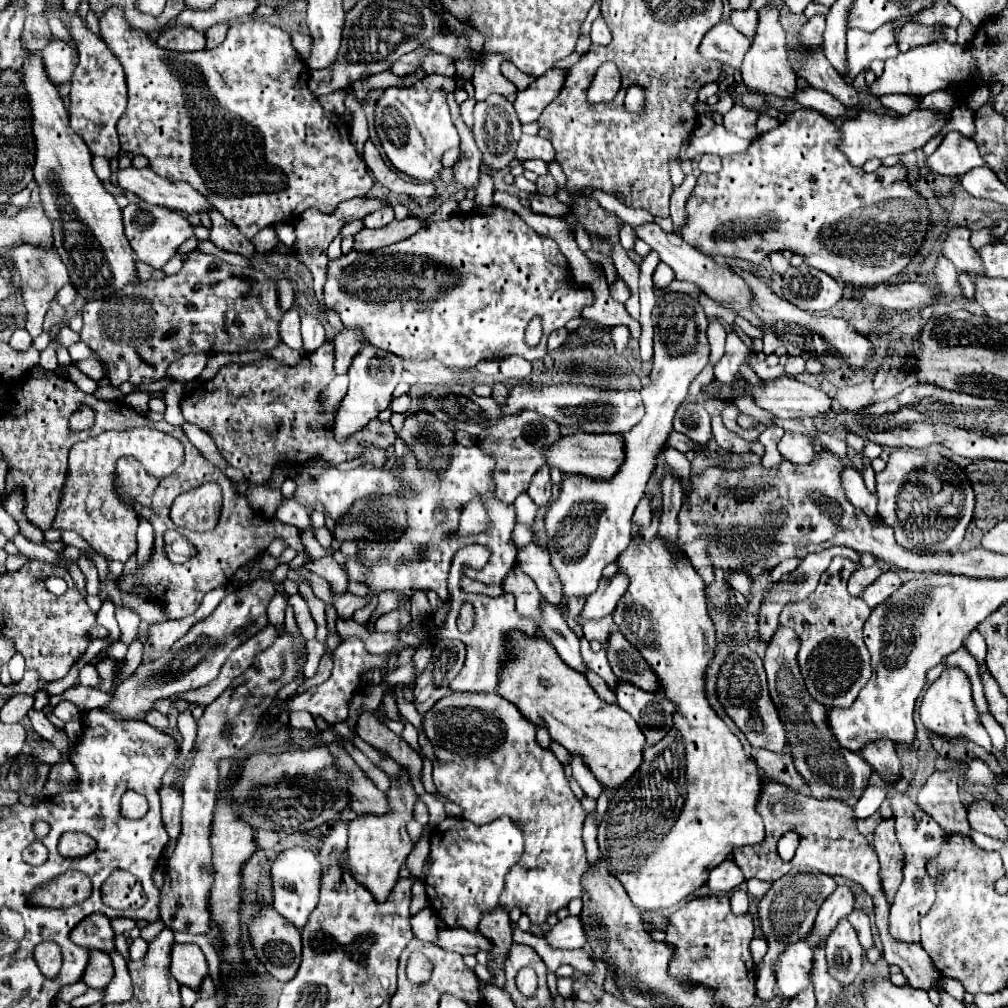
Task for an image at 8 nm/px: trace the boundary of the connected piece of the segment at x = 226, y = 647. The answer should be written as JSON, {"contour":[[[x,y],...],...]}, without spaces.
{"contour":[[[260,578],[230,592],[208,618],[196,622],[168,652],[162,652],[160,662],[144,662],[126,680],[118,682],[112,692],[112,702],[102,706],[102,710],[112,714],[116,720],[142,720],[156,702],[168,700],[180,692],[196,690],[214,680],[228,654],[268,624],[266,608],[272,596],[274,584]]]}

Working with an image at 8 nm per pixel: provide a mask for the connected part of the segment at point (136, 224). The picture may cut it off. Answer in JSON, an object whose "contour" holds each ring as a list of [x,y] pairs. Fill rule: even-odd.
{"contour":[[[144,202],[128,204],[124,208],[124,228],[136,258],[154,268],[162,268],[176,254],[178,246],[194,236],[192,224],[180,212],[168,208],[152,208],[152,204],[144,204]]]}

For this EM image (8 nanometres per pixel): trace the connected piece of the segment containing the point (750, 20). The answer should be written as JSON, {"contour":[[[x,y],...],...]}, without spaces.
{"contour":[[[746,8],[746,10],[732,10],[730,14],[730,24],[742,32],[744,36],[752,38],[752,32],[756,32],[756,10]]]}

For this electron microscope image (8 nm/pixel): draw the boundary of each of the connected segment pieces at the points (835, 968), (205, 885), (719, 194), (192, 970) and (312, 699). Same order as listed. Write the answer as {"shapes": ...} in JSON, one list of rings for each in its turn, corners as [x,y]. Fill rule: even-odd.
{"shapes":[[[[846,918],[840,920],[836,932],[832,932],[828,938],[826,962],[830,976],[834,976],[844,988],[854,982],[862,968],[862,946],[858,942],[856,930]]],[[[282,634],[276,642],[256,656],[254,664],[232,680],[232,684],[204,710],[204,716],[198,720],[196,736],[196,756],[188,774],[182,782],[182,832],[178,836],[176,848],[166,862],[164,886],[160,888],[160,920],[166,928],[184,930],[192,934],[206,934],[210,924],[208,898],[214,882],[212,868],[212,848],[210,848],[210,824],[216,804],[216,794],[220,786],[220,760],[232,758],[256,732],[258,718],[264,710],[272,706],[278,690],[296,678],[298,662],[294,656],[294,644],[290,634]]],[[[800,108],[792,114],[788,114],[786,120],[776,130],[770,130],[770,132],[758,136],[748,152],[722,158],[722,170],[718,174],[700,174],[698,184],[688,200],[688,206],[686,206],[686,222],[678,230],[678,236],[684,242],[692,244],[702,254],[734,256],[734,258],[742,258],[742,260],[748,260],[754,264],[760,264],[764,258],[768,258],[768,254],[772,250],[792,250],[792,252],[804,254],[804,262],[812,264],[812,268],[820,268],[822,272],[828,272],[828,276],[832,276],[834,280],[844,282],[844,284],[856,284],[856,286],[880,284],[880,282],[886,282],[892,276],[900,274],[908,266],[912,254],[918,254],[918,248],[922,246],[922,242],[928,234],[930,220],[928,220],[926,200],[914,190],[914,186],[910,186],[906,182],[906,170],[900,164],[896,164],[892,168],[880,166],[874,172],[864,172],[862,168],[854,168],[852,164],[848,164],[848,160],[844,160],[844,156],[840,156],[840,152],[836,152],[836,148],[832,148],[832,140],[836,140],[838,134],[840,134],[840,130],[824,114],[820,114],[816,110]]],[[[172,944],[170,952],[170,972],[180,982],[192,990],[200,988],[200,980],[208,974],[208,964],[202,950],[196,944]]],[[[346,638],[346,640],[334,650],[332,658],[334,658],[332,676],[330,676],[326,682],[322,682],[322,684],[314,686],[314,688],[310,688],[310,690],[306,690],[306,692],[302,692],[302,694],[290,698],[290,700],[288,700],[288,710],[290,710],[290,712],[294,712],[294,710],[306,710],[306,712],[310,712],[312,716],[322,716],[322,718],[326,718],[330,724],[344,722],[344,720],[348,718],[348,702],[350,702],[352,694],[356,692],[358,680],[362,680],[364,670],[368,670],[368,668],[372,668],[372,666],[374,666],[374,668],[382,668],[382,664],[388,660],[386,654],[384,654],[384,656],[374,656],[374,654],[366,652],[364,642],[362,642],[360,638]]]]}

